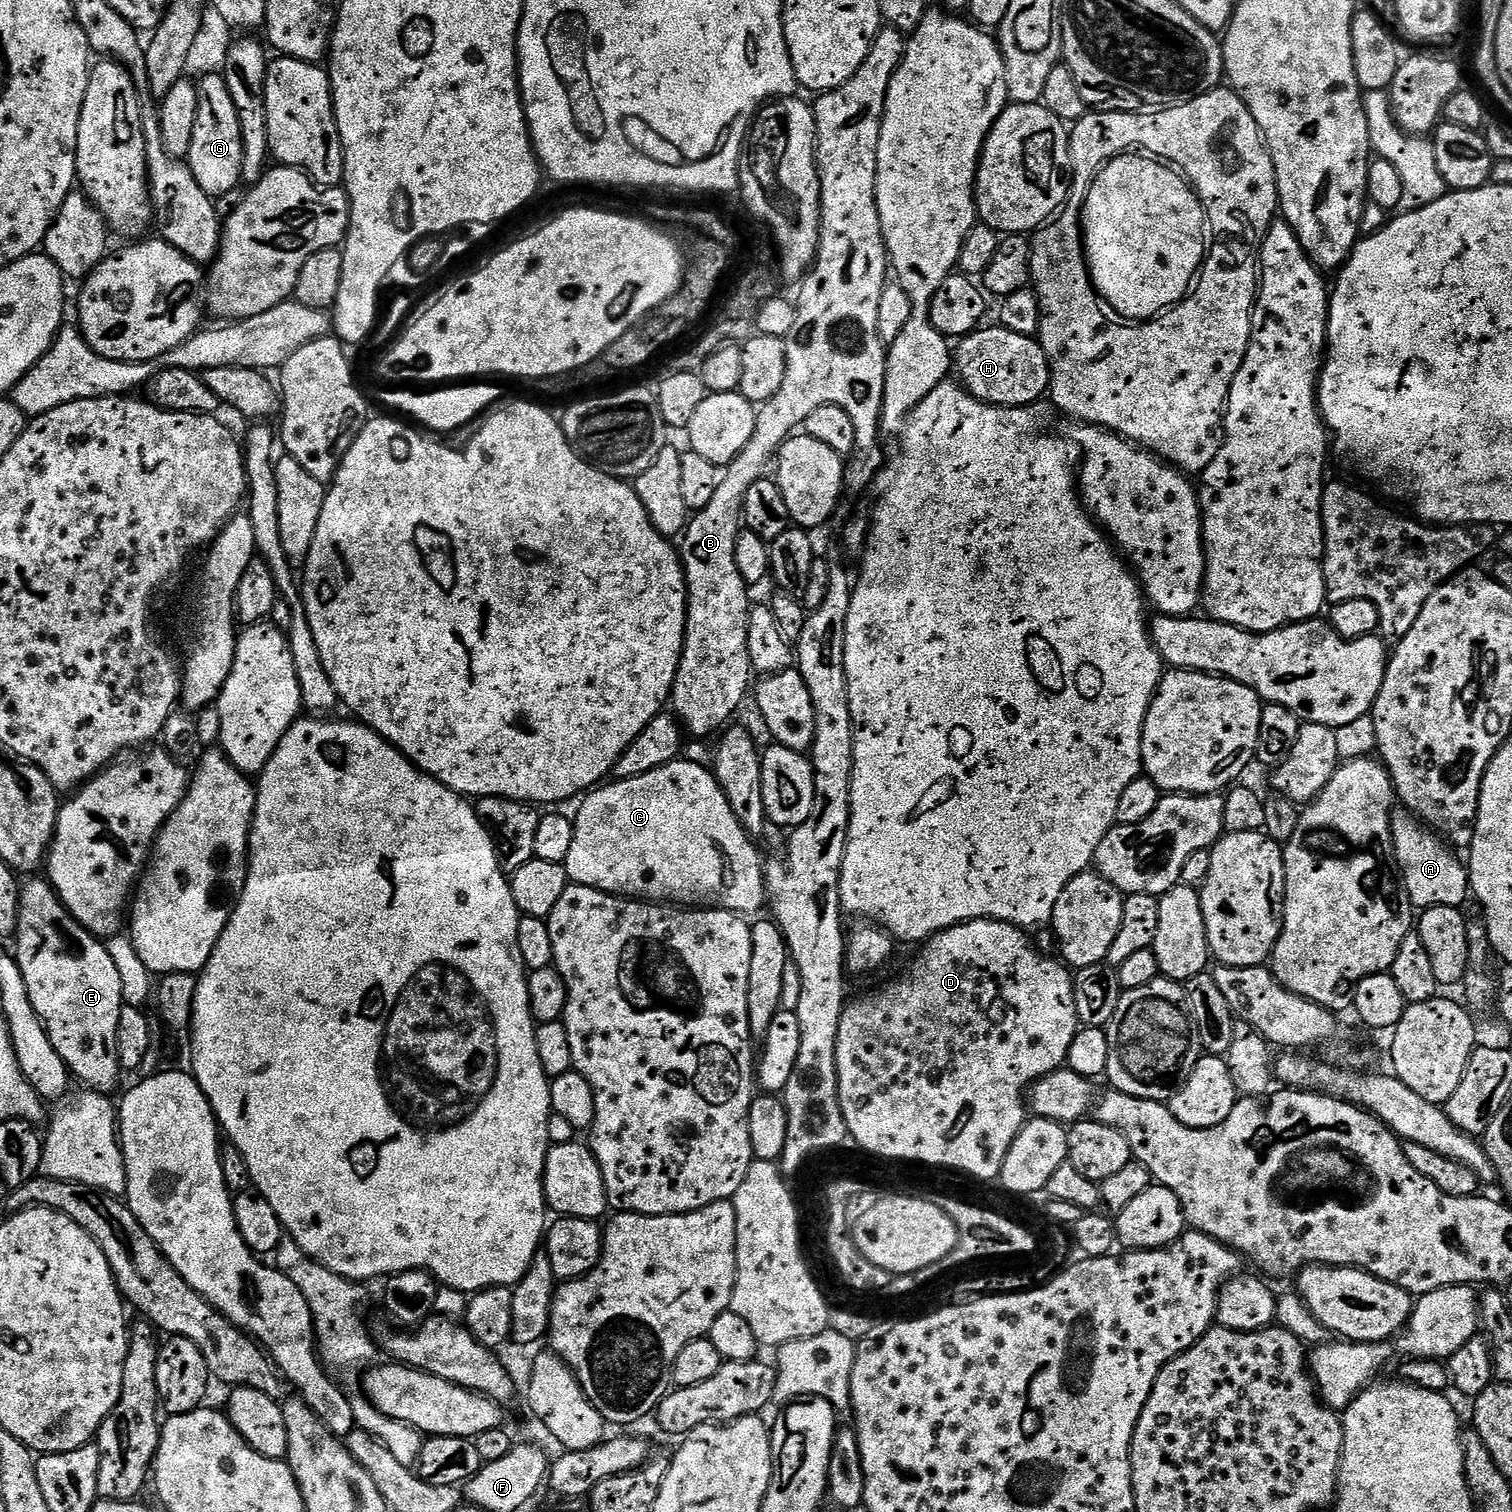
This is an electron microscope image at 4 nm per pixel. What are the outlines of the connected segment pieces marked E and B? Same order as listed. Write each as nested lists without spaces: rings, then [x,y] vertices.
[[[36,874],[25,880],[28,881],[20,884],[14,955],[22,970],[26,990],[30,990],[30,1002],[34,1002],[34,1010],[48,1031],[54,1050],[62,1054],[73,1077],[95,1092],[112,1094],[122,1077],[118,1058],[118,1014],[126,1007],[114,958],[110,958],[108,945],[101,937],[93,936],[71,916],[55,888],[43,875]]]
[[[889,26],[881,27],[880,32],[876,35],[874,42],[870,46],[870,54],[866,54],[866,62],[862,62],[862,66],[858,66],[858,74],[854,74],[854,78],[850,78],[850,82],[838,86],[832,92],[817,95],[814,100],[814,111],[816,113],[816,167],[820,169],[820,250],[816,254],[810,271],[803,277],[802,283],[799,285],[799,287],[801,286],[800,300],[797,299],[795,301],[796,317],[794,318],[794,328],[790,330],[784,340],[784,345],[786,346],[786,378],[782,382],[782,390],[778,390],[778,394],[774,394],[774,398],[770,398],[765,404],[759,405],[756,414],[754,434],[750,438],[750,442],[746,442],[746,446],[742,450],[742,454],[738,454],[738,458],[734,458],[727,464],[724,477],[722,478],[722,486],[718,486],[718,491],[714,493],[714,498],[710,498],[710,506],[706,506],[701,512],[695,513],[695,515],[689,519],[688,526],[684,529],[682,539],[679,541],[681,544],[678,544],[680,562],[684,565],[684,577],[686,578],[686,586],[688,587],[688,617],[686,618],[686,630],[684,631],[682,658],[676,671],[676,677],[672,683],[670,708],[676,719],[680,721],[683,731],[687,733],[687,735],[689,732],[692,736],[708,736],[711,732],[718,731],[731,716],[733,719],[733,717],[739,713],[741,705],[744,704],[750,692],[750,684],[748,688],[748,676],[750,677],[752,663],[746,650],[746,630],[748,629],[748,613],[750,611],[748,592],[750,592],[750,586],[742,578],[742,574],[738,574],[738,562],[734,562],[734,546],[736,545],[736,539],[739,538],[742,531],[746,490],[750,490],[750,486],[754,486],[754,482],[763,480],[769,475],[780,448],[783,447],[788,437],[793,435],[793,433],[803,425],[805,418],[807,418],[812,411],[818,410],[818,406],[826,406],[827,404],[842,406],[842,410],[846,410],[850,414],[850,419],[854,421],[854,442],[856,443],[856,450],[852,453],[844,469],[845,493],[850,497],[851,495],[856,496],[859,492],[866,491],[867,488],[871,486],[872,479],[876,476],[878,460],[880,458],[880,448],[876,443],[882,439],[880,415],[882,414],[882,406],[884,405],[886,366],[888,365],[886,345],[884,339],[878,334],[878,302],[882,299],[882,290],[890,276],[888,249],[884,242],[884,235],[880,229],[880,215],[878,214],[878,206],[876,205],[876,163],[878,162],[880,127],[882,126],[882,118],[884,117],[884,99],[888,93],[890,82],[902,62],[905,47],[905,33]]]

